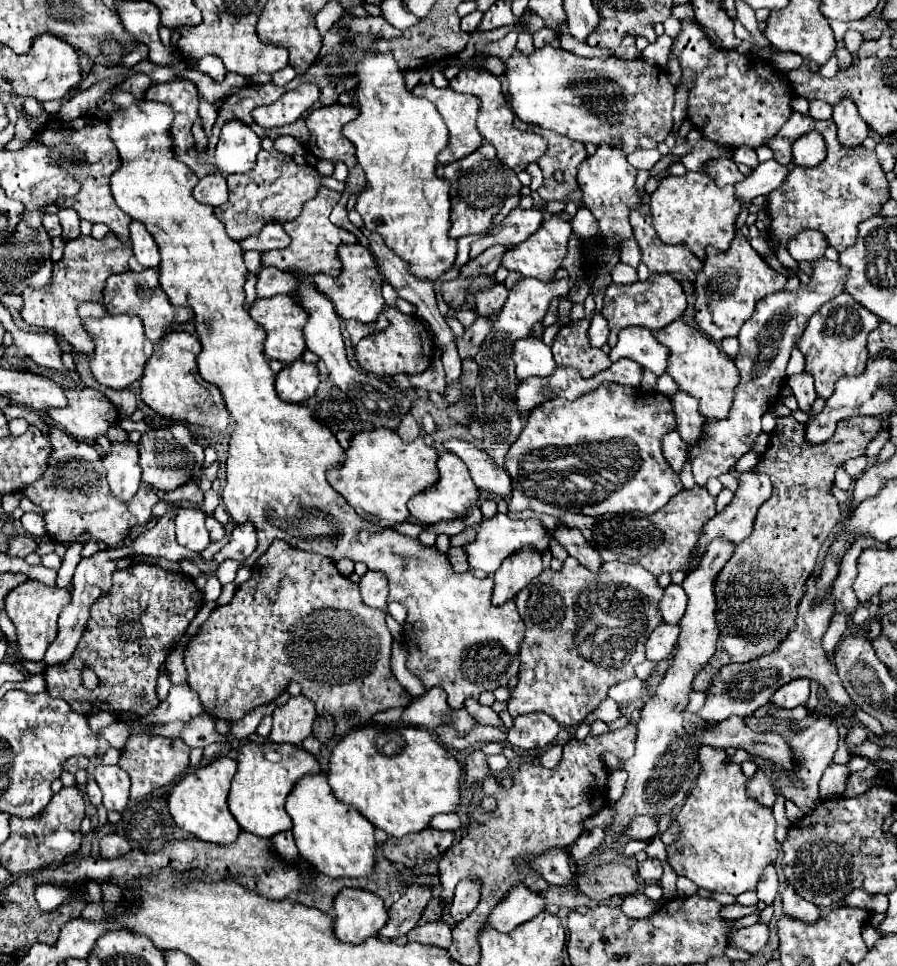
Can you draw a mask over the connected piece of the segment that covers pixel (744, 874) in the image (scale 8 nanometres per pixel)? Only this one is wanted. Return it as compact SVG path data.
M702 746L700 764L702 774L696 778L686 802L676 814L682 834L676 844L668 846L670 866L678 876L686 876L706 890L718 890L732 896L756 890L762 870L778 856L772 808L766 808L748 796L748 776L744 776L740 764L726 764L724 750Z

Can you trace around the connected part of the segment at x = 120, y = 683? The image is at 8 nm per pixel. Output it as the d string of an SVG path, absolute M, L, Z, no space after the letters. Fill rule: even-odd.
M132 564L126 570L118 570L110 594L92 606L92 618L72 658L64 664L46 666L44 680L48 694L66 700L78 714L90 716L102 710L114 714L148 714L158 706L156 680L160 666L180 642L202 604L202 592L182 572L164 572L164 568L148 564ZM86 666L98 676L94 690L84 688L82 676L68 676L70 668L82 672Z

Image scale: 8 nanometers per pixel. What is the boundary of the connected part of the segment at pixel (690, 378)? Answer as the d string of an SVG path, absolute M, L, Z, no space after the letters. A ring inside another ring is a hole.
M682 318L658 330L654 336L660 344L664 344L670 350L666 372L672 376L678 388L682 388L700 402L700 414L706 418L726 418L734 398L734 388L738 386L738 368L732 362L732 358L722 354L708 336L704 336L698 328L692 328Z

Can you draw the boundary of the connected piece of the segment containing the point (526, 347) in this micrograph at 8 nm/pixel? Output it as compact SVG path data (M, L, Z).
M536 338L518 340L512 350L512 360L516 364L518 378L546 376L546 374L552 374L556 366L550 348L542 340L536 340Z

